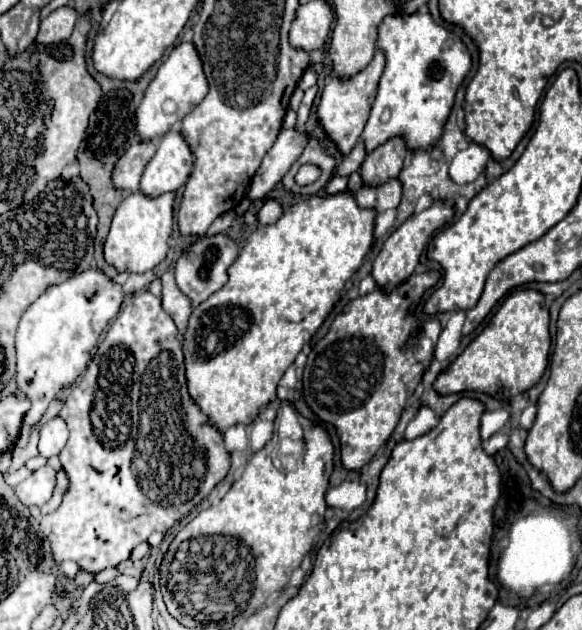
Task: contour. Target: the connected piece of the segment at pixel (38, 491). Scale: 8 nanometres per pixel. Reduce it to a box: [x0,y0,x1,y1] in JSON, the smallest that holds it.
[16,466,56,506]

